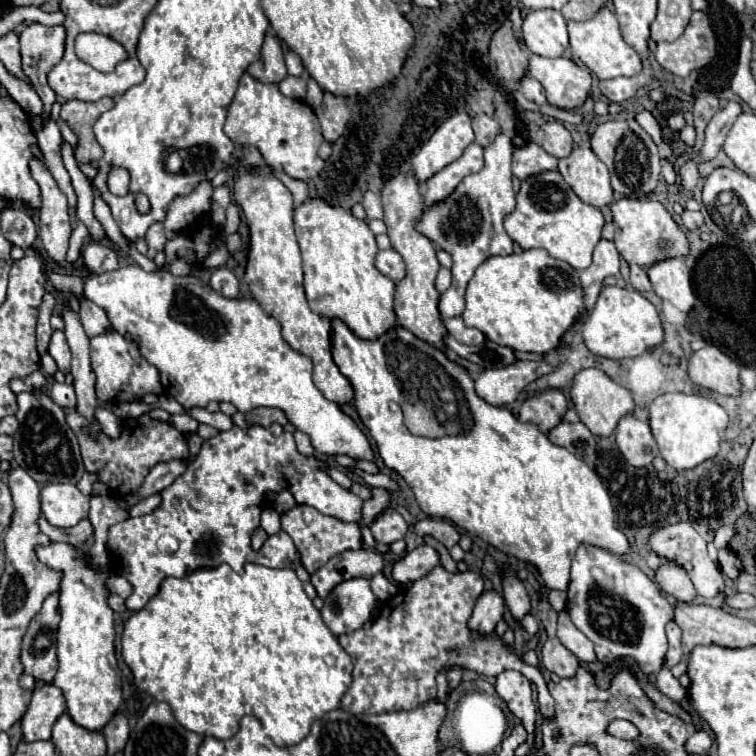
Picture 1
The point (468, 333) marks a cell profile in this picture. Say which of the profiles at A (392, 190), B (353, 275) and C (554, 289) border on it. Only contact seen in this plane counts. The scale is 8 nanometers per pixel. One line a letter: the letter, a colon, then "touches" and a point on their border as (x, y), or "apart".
A: touches (444, 327)
B: apart
C: touches (473, 327)

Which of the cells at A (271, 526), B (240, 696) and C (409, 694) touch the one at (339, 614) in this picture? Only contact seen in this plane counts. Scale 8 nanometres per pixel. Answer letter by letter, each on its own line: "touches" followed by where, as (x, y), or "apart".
A: apart
B: touches (327, 626)
C: touches (357, 629)

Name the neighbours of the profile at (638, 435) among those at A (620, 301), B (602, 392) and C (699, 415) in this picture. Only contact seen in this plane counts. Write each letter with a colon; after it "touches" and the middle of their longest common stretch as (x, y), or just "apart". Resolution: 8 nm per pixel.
A: apart
B: touches (617, 422)
C: touches (655, 440)

